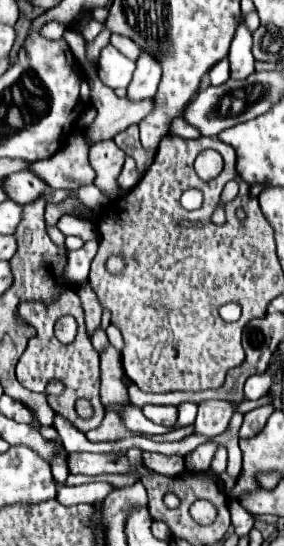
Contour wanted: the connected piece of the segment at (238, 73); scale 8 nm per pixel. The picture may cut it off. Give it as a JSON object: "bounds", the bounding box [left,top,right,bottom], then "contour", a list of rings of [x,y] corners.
{"bounds":[230,22,254,80],"contour":[[[244,22],[238,26],[236,36],[230,46],[230,78],[244,80],[254,72],[254,56],[252,56],[252,34],[244,26]]]}

